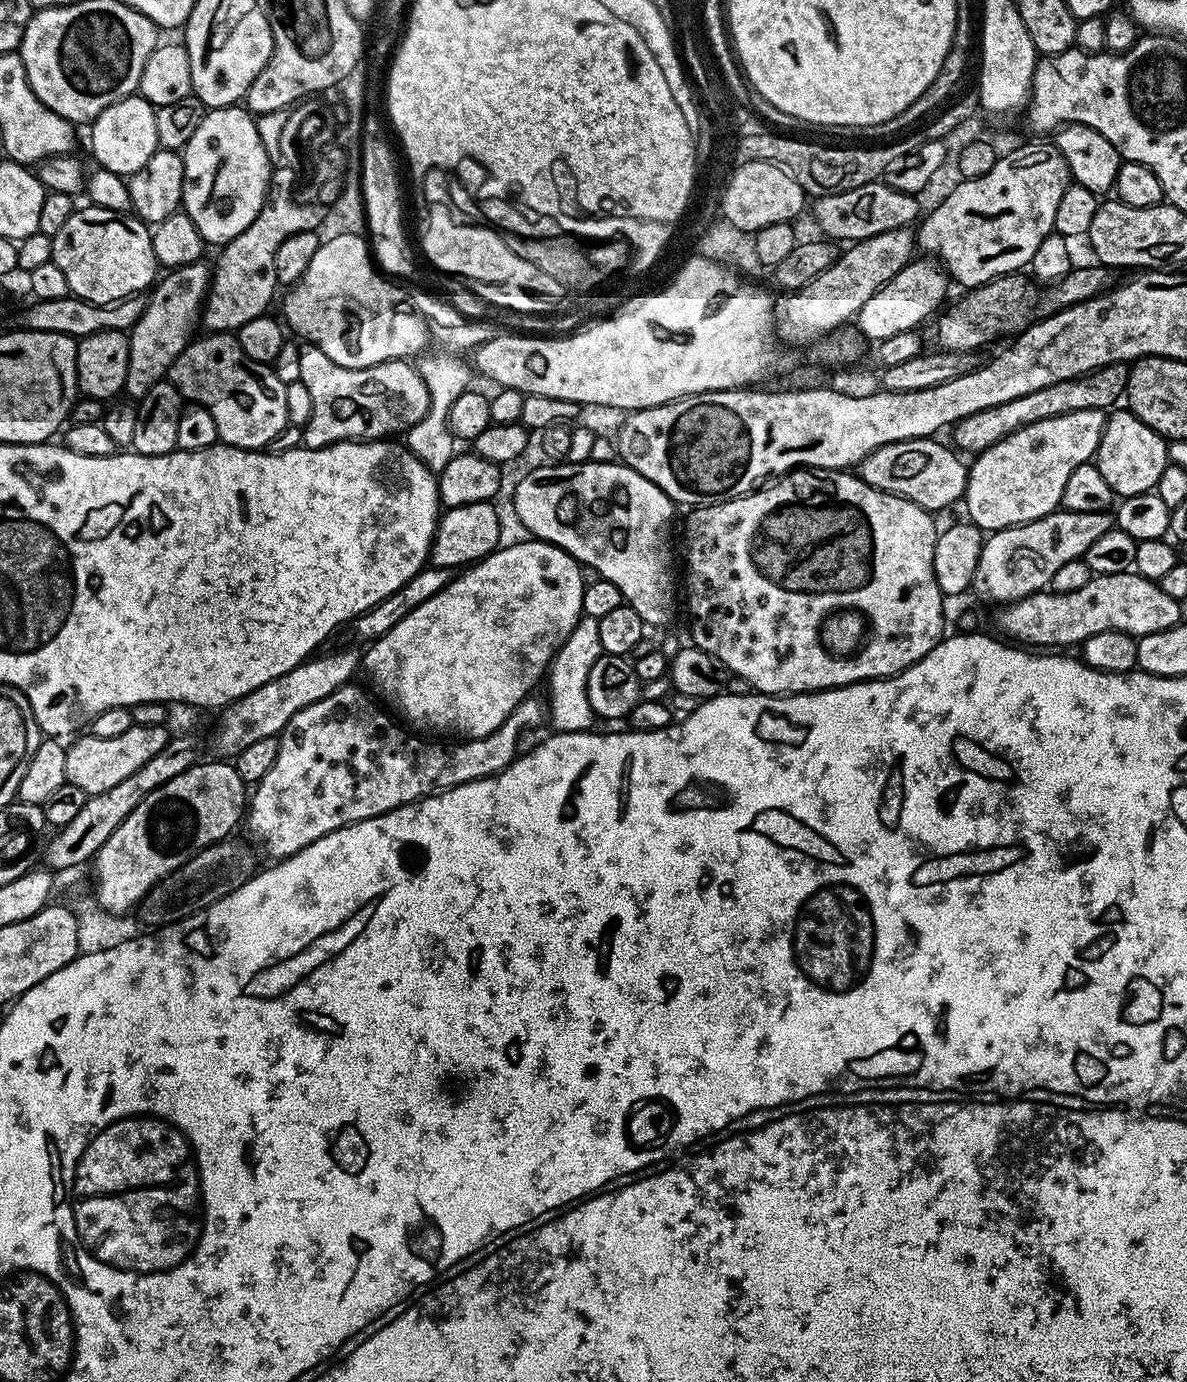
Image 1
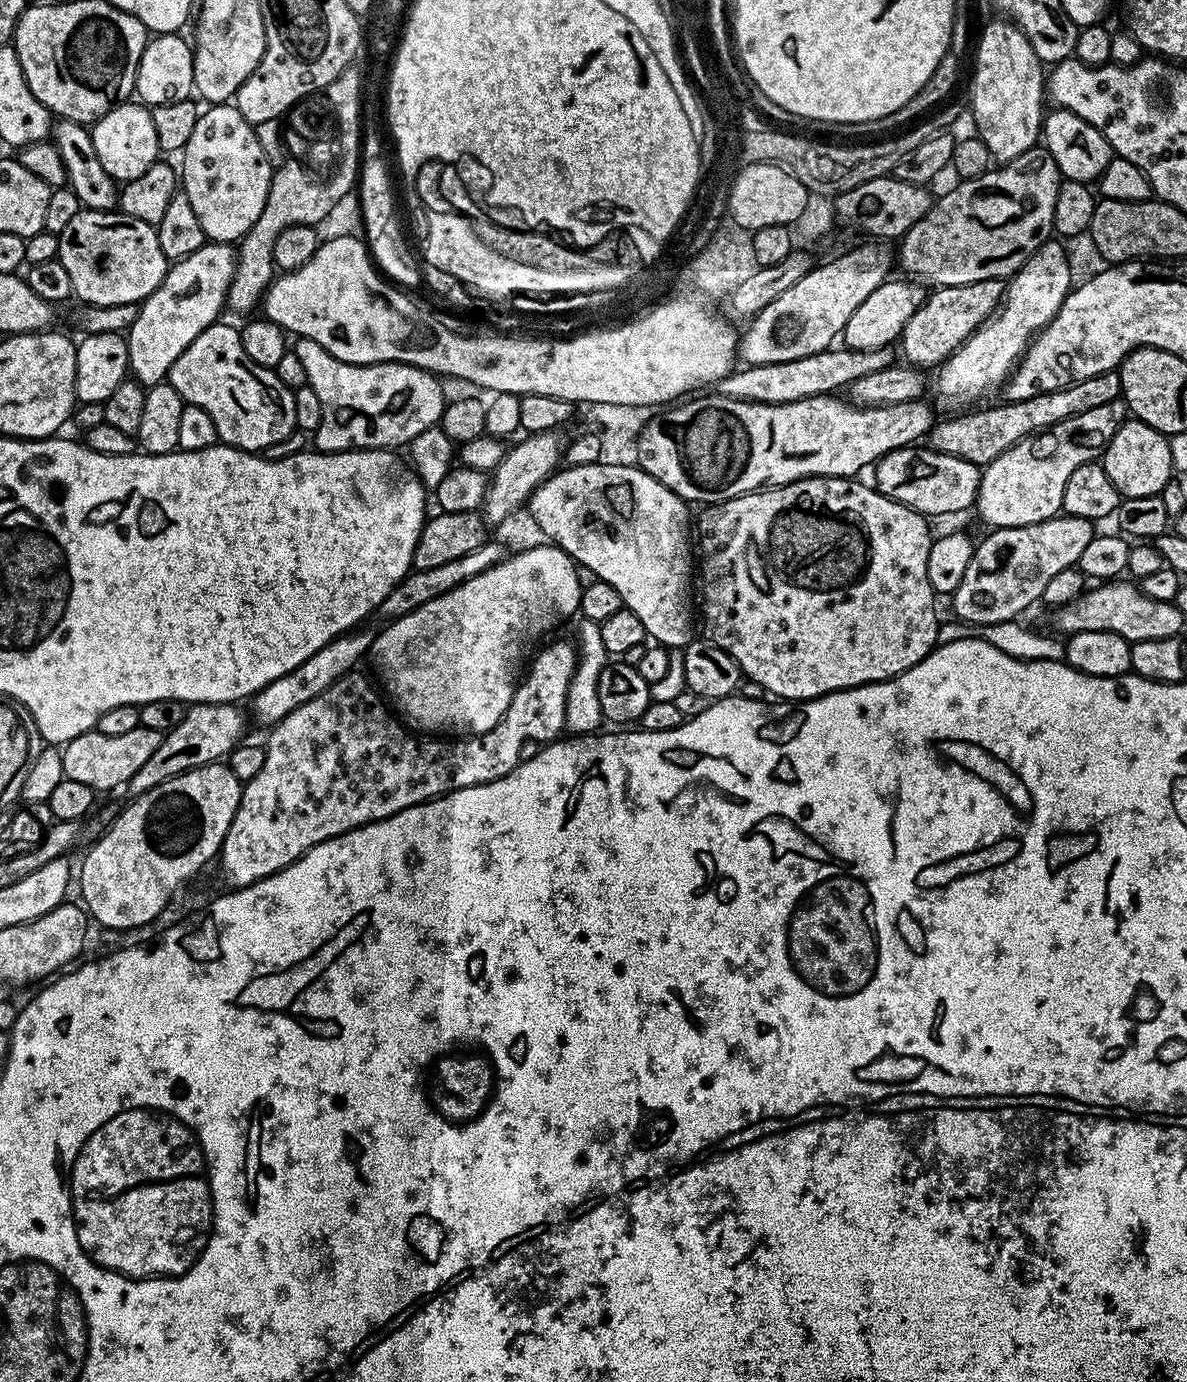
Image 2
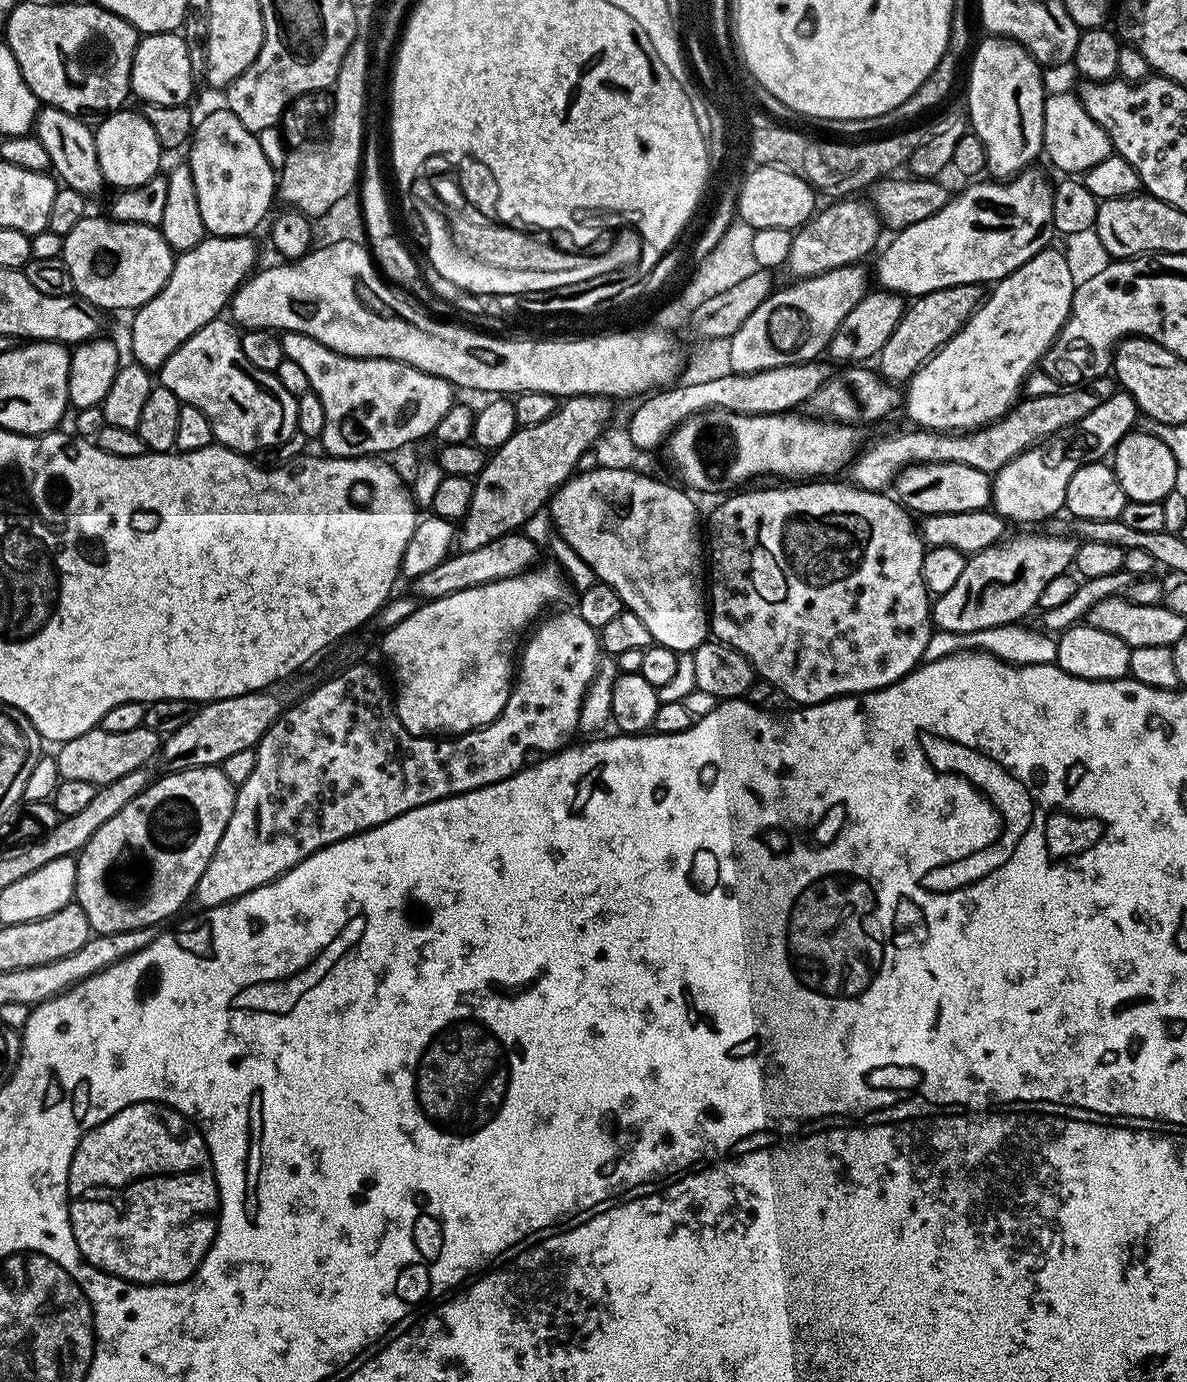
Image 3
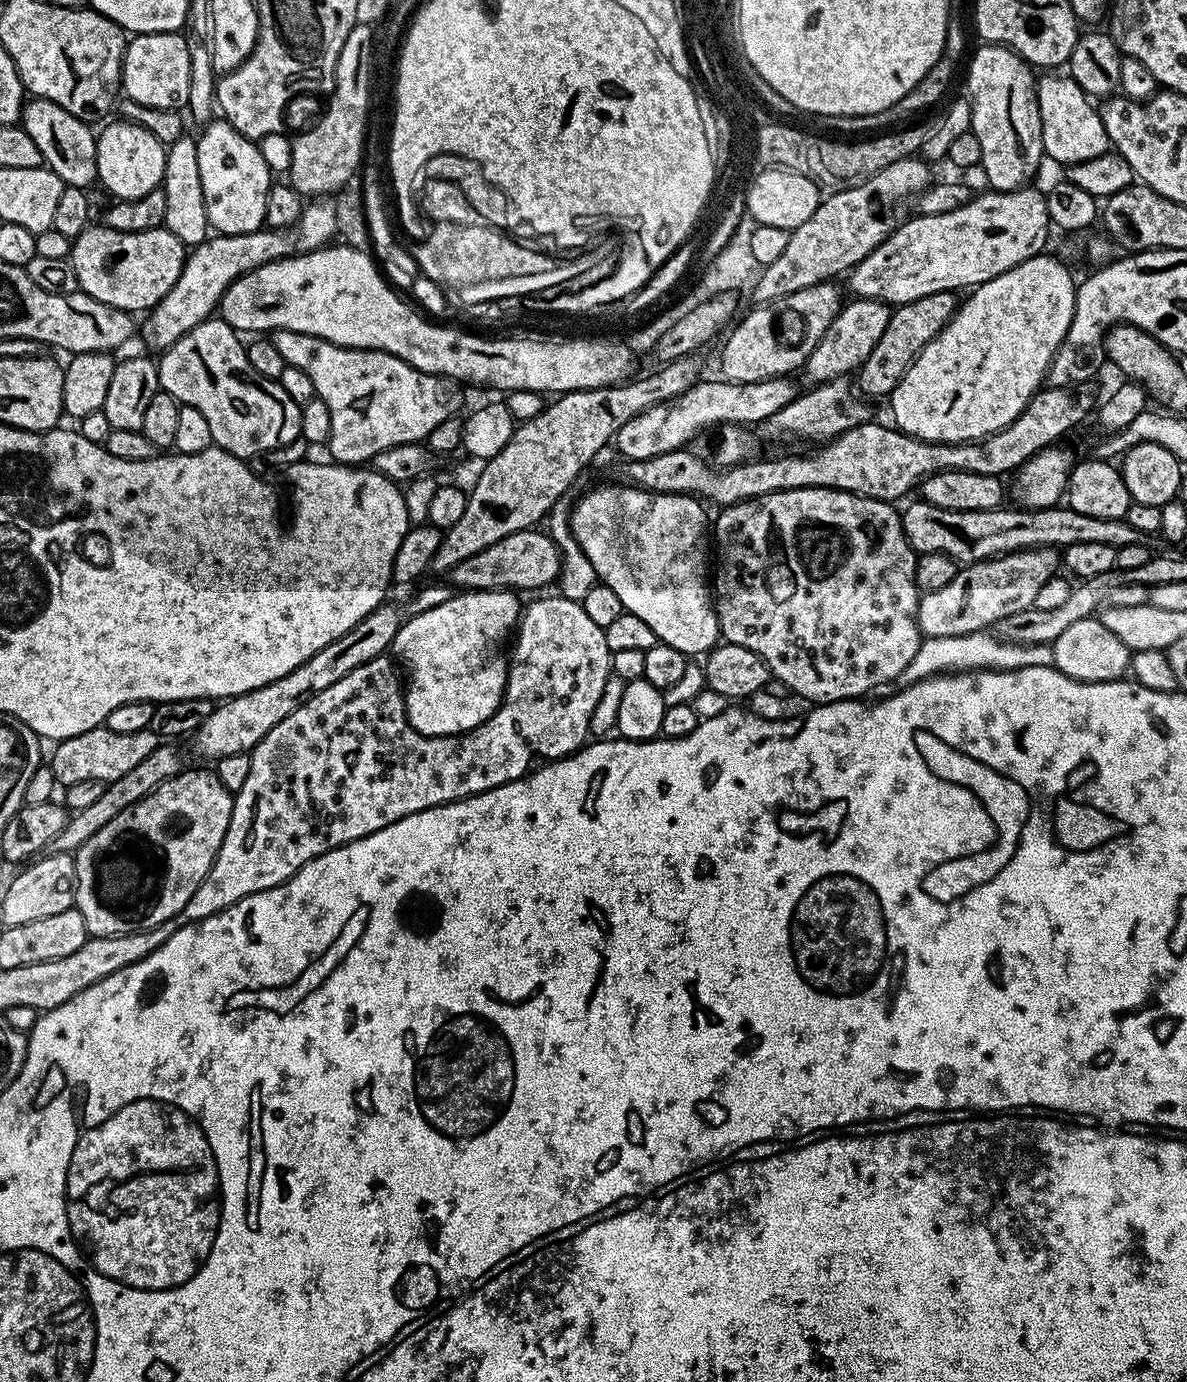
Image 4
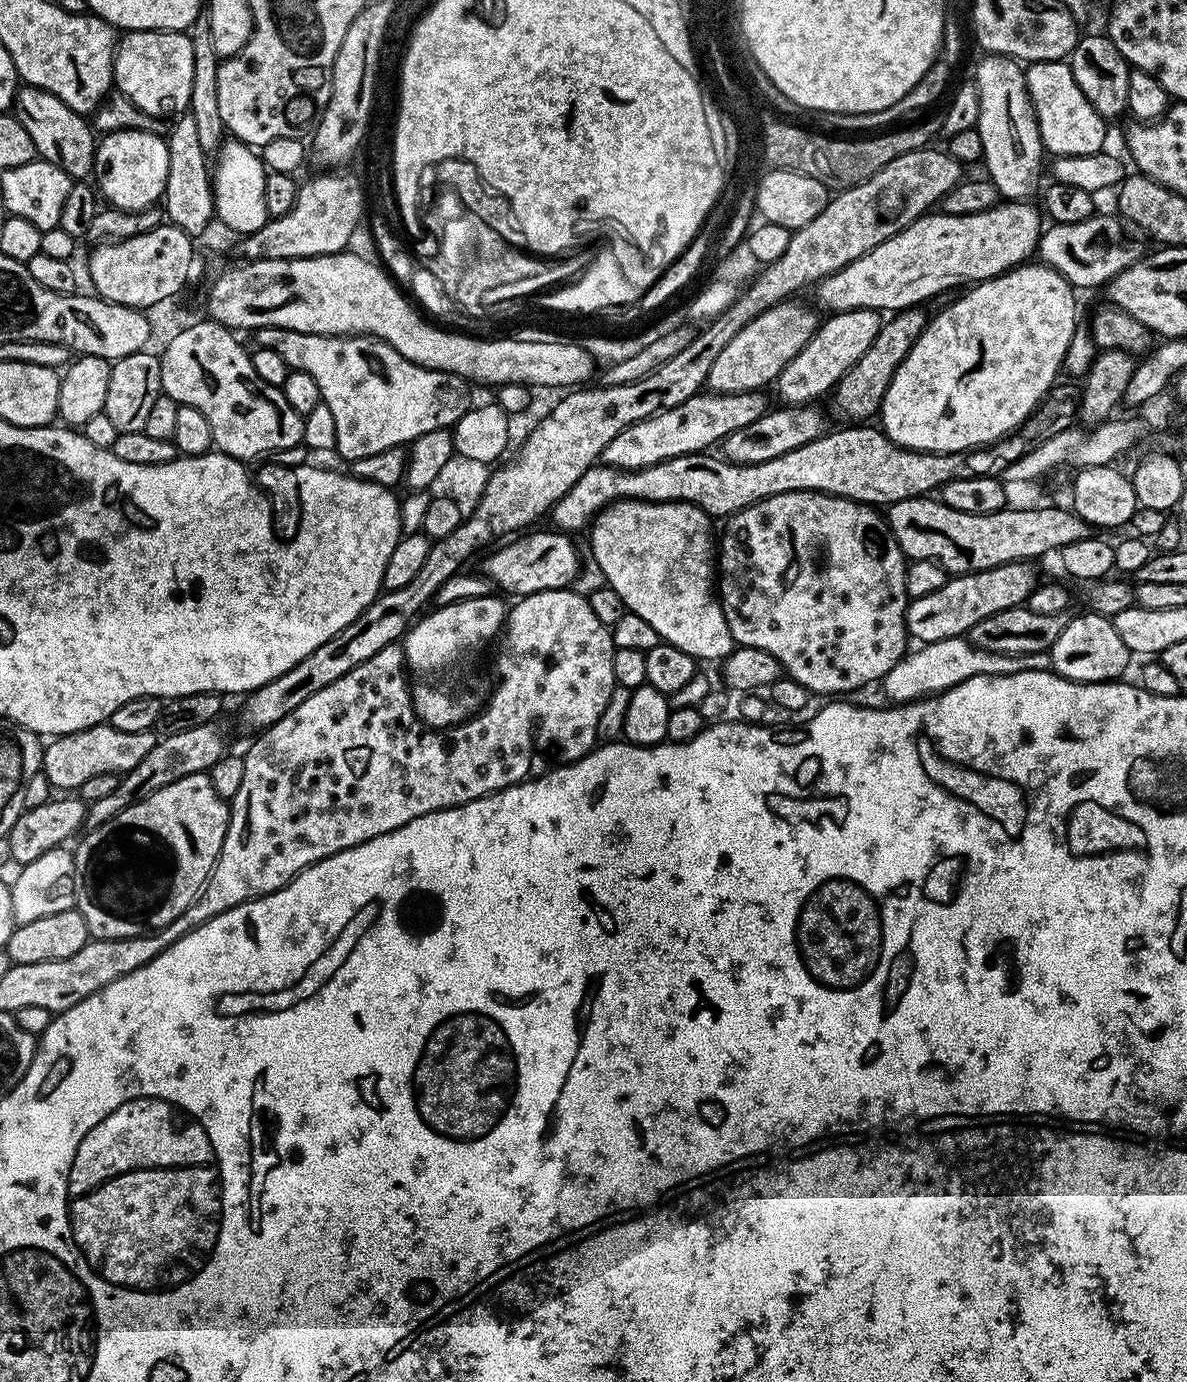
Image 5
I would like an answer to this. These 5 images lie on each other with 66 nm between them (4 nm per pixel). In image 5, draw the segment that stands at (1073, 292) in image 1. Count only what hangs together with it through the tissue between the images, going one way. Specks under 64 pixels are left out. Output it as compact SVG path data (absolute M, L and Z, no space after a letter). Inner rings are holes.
M923 307L902 308L898 312L893 312L881 323L878 330L878 338L874 338L874 343L870 345L870 350L842 374L840 381L836 383L834 391L831 393L832 408L841 416L844 422L868 422L877 415L880 410L880 403L884 400L886 390L898 370L898 366L910 354L914 342L922 334L924 327L928 325L929 313L924 313Z

